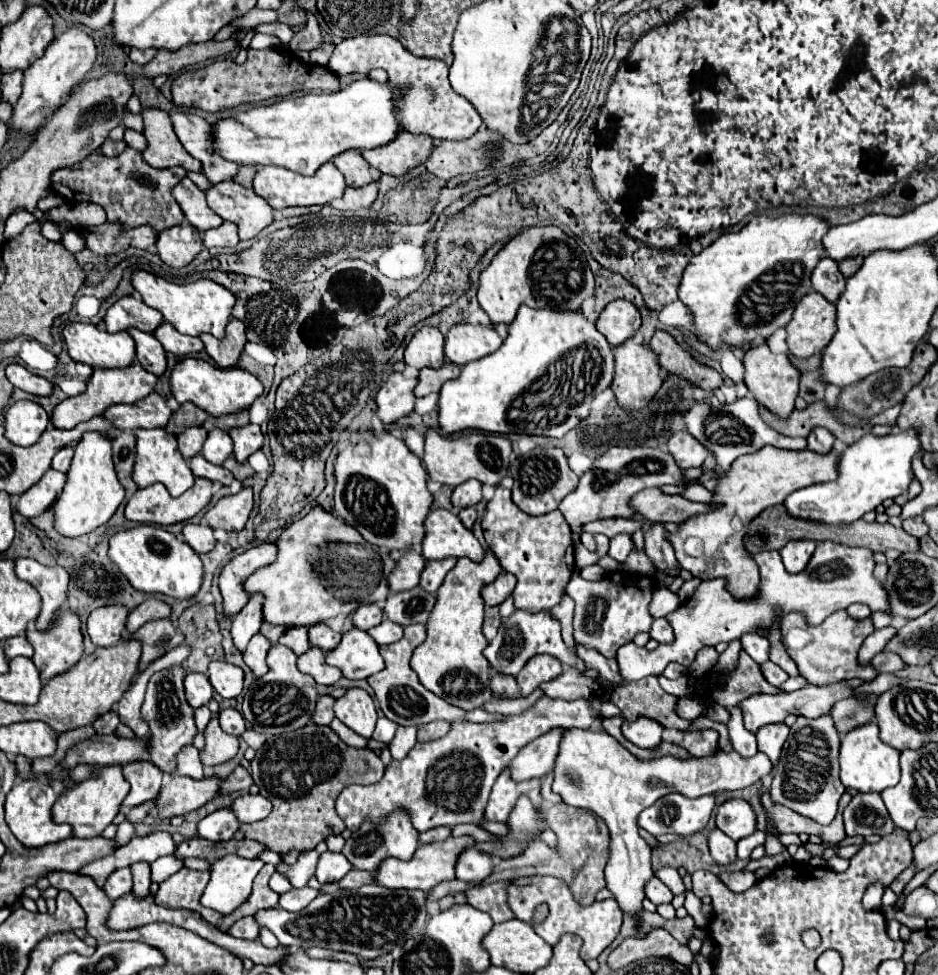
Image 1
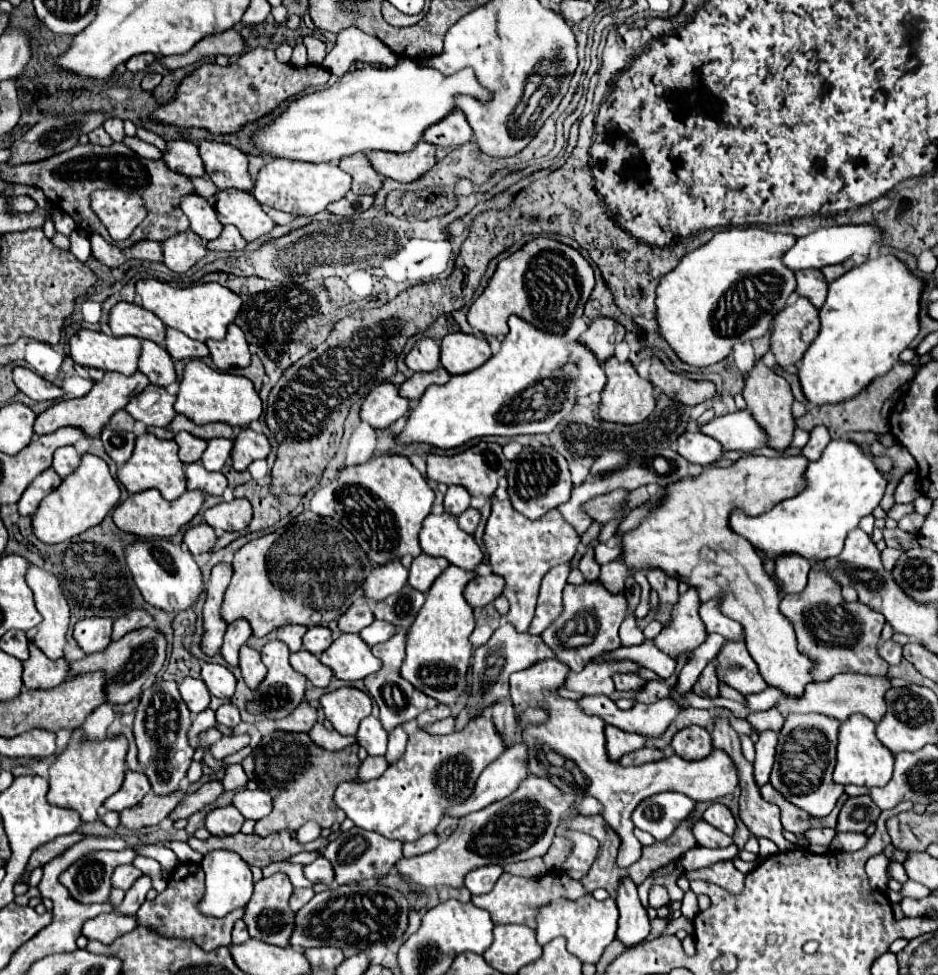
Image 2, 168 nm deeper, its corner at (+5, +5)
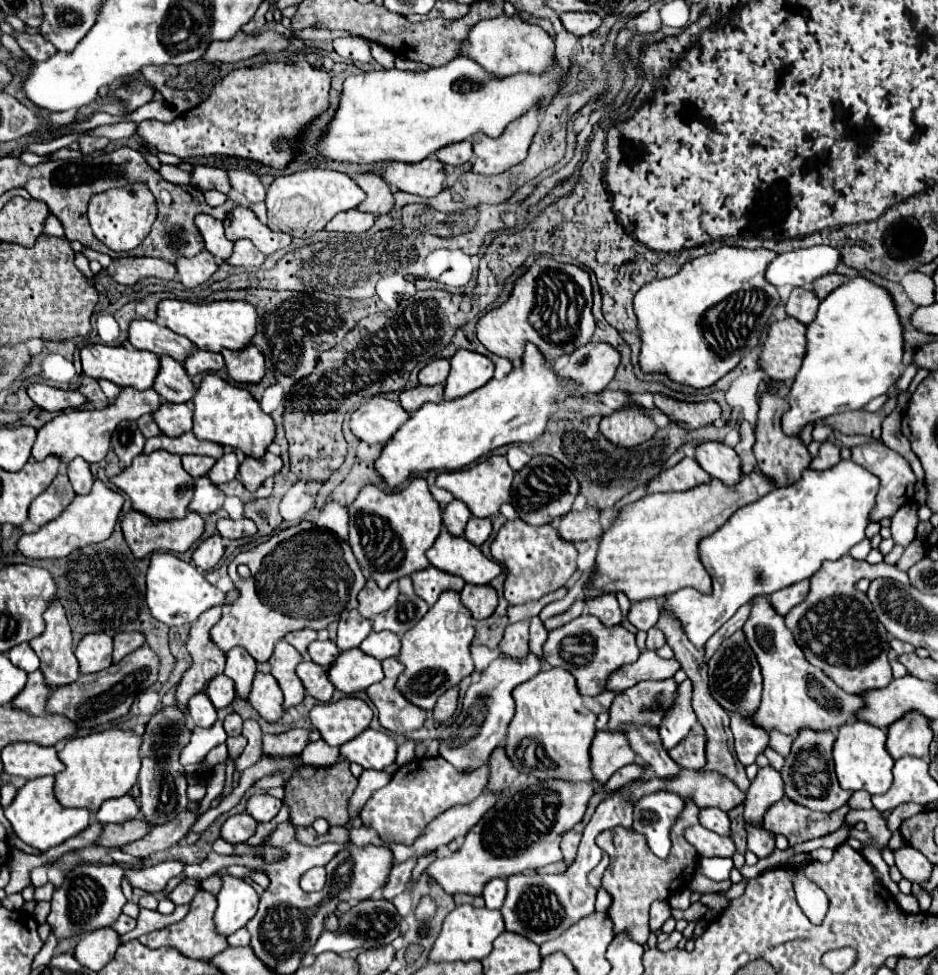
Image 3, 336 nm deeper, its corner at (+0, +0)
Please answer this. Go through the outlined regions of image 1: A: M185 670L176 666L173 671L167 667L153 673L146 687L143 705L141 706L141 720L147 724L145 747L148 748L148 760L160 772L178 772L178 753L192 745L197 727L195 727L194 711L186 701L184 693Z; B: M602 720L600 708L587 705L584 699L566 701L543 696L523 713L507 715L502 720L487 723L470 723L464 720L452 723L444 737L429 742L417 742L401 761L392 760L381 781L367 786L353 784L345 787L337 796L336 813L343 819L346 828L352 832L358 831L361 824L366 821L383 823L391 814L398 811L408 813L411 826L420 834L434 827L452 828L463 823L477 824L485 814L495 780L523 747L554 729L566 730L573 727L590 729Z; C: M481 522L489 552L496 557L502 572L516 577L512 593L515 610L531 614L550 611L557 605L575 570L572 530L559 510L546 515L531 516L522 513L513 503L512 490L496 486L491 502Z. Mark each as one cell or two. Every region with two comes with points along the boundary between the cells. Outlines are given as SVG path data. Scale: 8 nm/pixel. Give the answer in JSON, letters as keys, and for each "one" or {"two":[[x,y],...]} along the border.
{"A":"one","B":"one","C":"one"}

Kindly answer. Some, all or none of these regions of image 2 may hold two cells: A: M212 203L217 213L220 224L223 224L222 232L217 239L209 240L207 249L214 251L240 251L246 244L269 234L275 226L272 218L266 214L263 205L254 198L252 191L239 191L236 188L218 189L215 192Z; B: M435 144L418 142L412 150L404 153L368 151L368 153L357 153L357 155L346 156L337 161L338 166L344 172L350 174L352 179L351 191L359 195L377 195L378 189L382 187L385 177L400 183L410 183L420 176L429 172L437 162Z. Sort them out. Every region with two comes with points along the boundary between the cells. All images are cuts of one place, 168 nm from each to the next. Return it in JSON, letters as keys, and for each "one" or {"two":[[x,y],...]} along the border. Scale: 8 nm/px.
{"A":{"two":[[223,225],[231,223],[246,243]]},"B":{"two":[[366,153],[365,156],[369,163],[384,177]]}}

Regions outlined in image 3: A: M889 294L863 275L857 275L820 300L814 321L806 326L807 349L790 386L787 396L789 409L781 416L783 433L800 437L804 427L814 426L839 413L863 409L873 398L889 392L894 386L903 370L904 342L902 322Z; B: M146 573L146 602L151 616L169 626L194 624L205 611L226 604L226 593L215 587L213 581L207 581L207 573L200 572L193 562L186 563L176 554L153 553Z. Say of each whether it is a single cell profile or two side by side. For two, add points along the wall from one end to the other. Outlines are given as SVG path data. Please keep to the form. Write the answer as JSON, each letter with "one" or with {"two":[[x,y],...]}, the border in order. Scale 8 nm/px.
{"A":"one","B":"one"}

